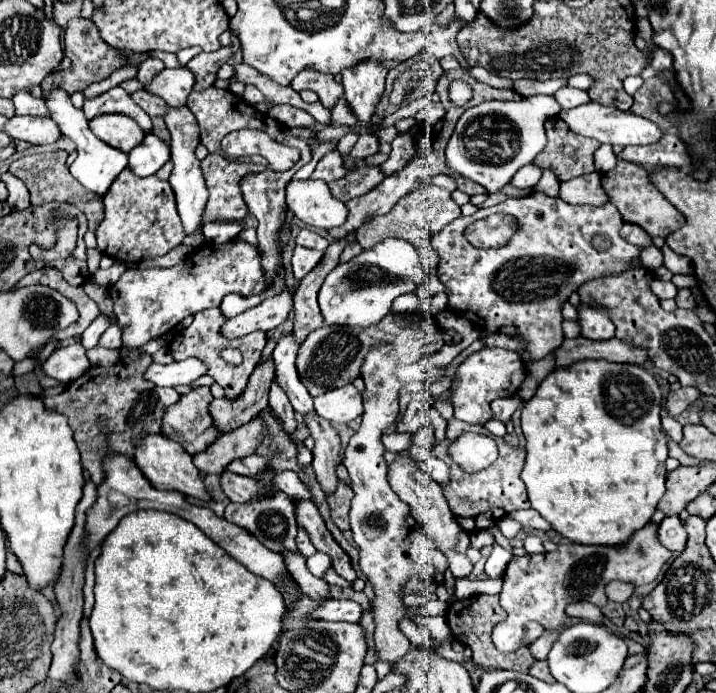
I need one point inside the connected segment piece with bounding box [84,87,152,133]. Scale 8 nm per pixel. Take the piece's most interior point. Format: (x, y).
(116, 100)

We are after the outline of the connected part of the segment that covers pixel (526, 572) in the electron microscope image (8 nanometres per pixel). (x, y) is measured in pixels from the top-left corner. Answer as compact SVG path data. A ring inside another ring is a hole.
M650 521L644 529L634 533L628 545L624 547L598 547L598 545L560 545L554 553L540 553L540 555L524 555L512 557L508 569L504 573L504 589L500 593L500 603L506 609L508 617L496 631L492 631L492 641L500 651L516 651L522 645L524 625L528 621L538 621L546 631L540 639L530 645L530 653L534 659L542 661L560 633L562 623L568 623L568 615L564 613L566 605L576 601L588 601L598 607L606 605L604 587L610 581L624 581L632 585L648 585L652 583L664 563L672 557L658 541L658 523Z

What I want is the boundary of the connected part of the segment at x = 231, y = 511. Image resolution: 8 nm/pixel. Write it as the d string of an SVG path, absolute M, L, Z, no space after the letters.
M276 493L276 497L264 497L264 501L248 501L248 505L230 503L226 507L224 519L246 529L264 547L268 547L270 551L274 551L278 555L284 555L288 551L298 553L298 547L296 547L296 541L294 541L296 539L296 515L294 515L292 505L288 505L288 501L284 501L282 493Z

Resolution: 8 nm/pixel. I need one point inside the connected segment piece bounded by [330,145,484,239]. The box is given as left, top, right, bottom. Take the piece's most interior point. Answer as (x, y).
(422, 168)

